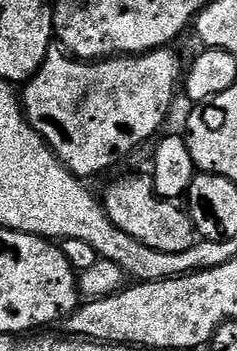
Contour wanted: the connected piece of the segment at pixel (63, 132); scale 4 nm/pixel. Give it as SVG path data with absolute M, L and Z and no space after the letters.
M60 48L49 49L39 72L28 79L23 87L24 115L34 132L38 132L42 140L48 142L48 147L55 152L60 163L77 178L89 180L95 174L110 169L115 162L122 161L127 154L134 153L143 142L151 143L161 133L160 125L168 118L172 97L176 90L178 94L178 83L182 78L182 66L180 70L172 52L165 48L150 50L146 54L88 61L77 60Z

